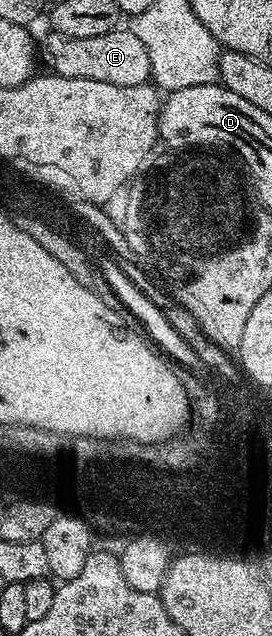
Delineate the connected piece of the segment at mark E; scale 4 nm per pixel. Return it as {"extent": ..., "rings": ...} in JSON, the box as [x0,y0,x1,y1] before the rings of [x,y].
{"extent":[41,29,151,85],"rings":[[[51,29],[41,39],[41,59],[48,63],[50,70],[61,77],[85,77],[93,81],[105,81],[109,85],[141,85],[151,79],[149,53],[145,53],[145,44],[133,37],[129,29],[116,29],[101,33],[101,37],[65,37],[61,32]]]}

